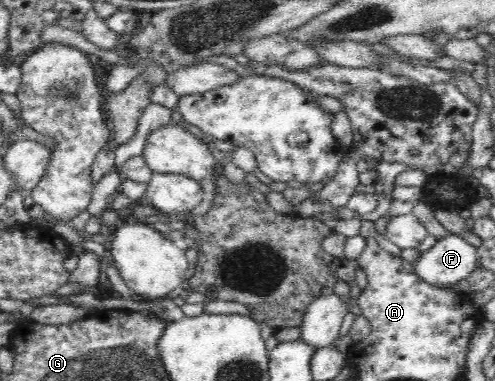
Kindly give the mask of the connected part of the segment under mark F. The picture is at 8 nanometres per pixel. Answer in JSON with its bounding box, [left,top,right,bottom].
[413,234,479,287]

